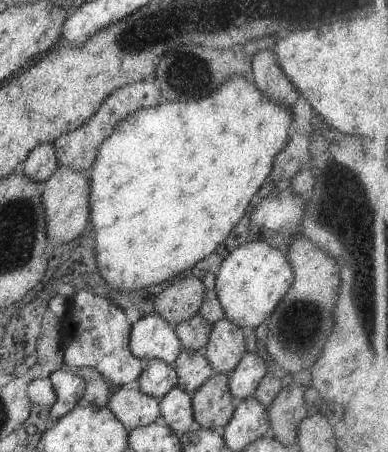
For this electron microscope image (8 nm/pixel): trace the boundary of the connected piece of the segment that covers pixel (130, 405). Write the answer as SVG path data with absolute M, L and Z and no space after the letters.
M119 387L109 396L107 407L126 430L154 423L159 416L158 400L137 390Z

